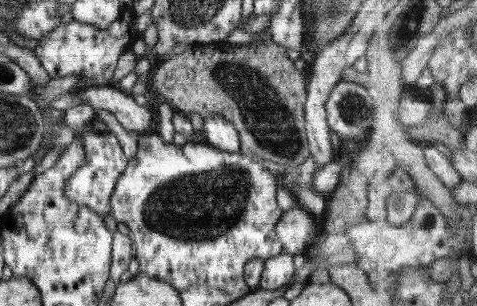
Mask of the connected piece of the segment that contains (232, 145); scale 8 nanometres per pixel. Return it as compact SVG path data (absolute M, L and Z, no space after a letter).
M211 117L204 120L203 133L209 144L225 152L240 152L241 137L230 120Z

